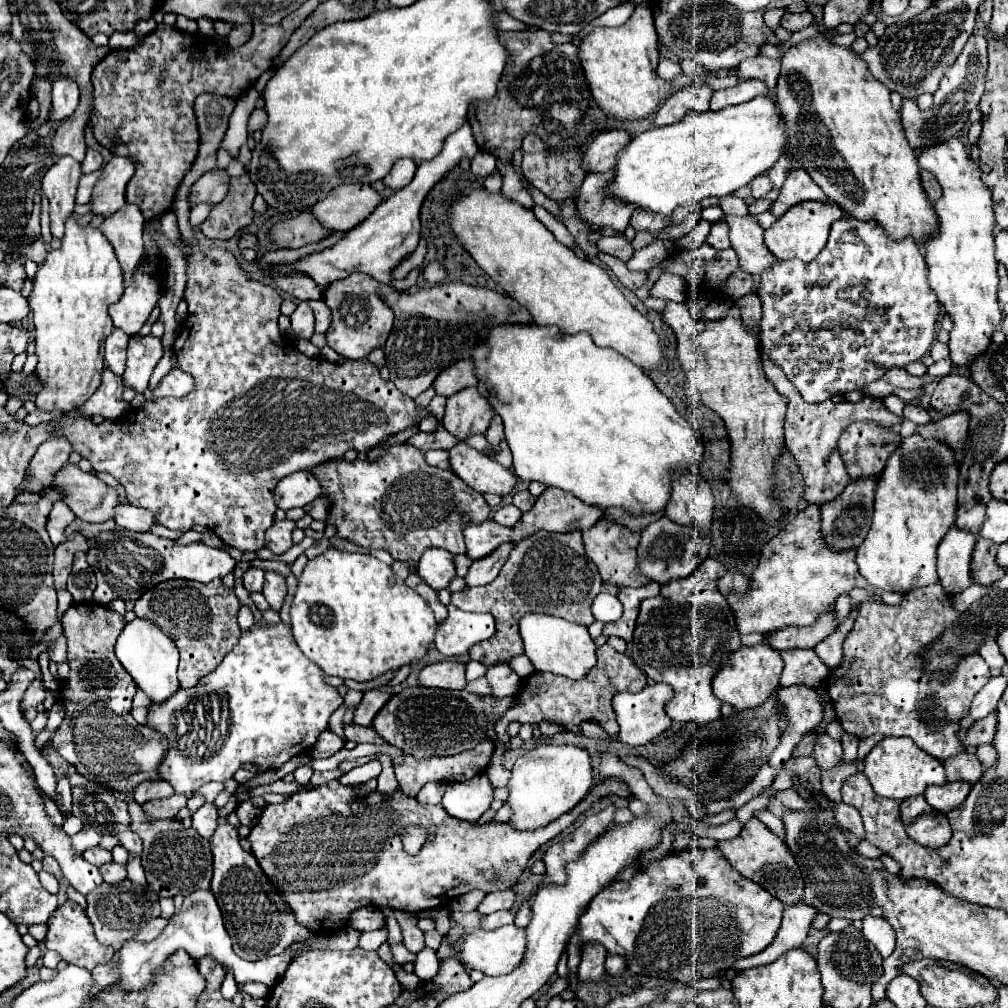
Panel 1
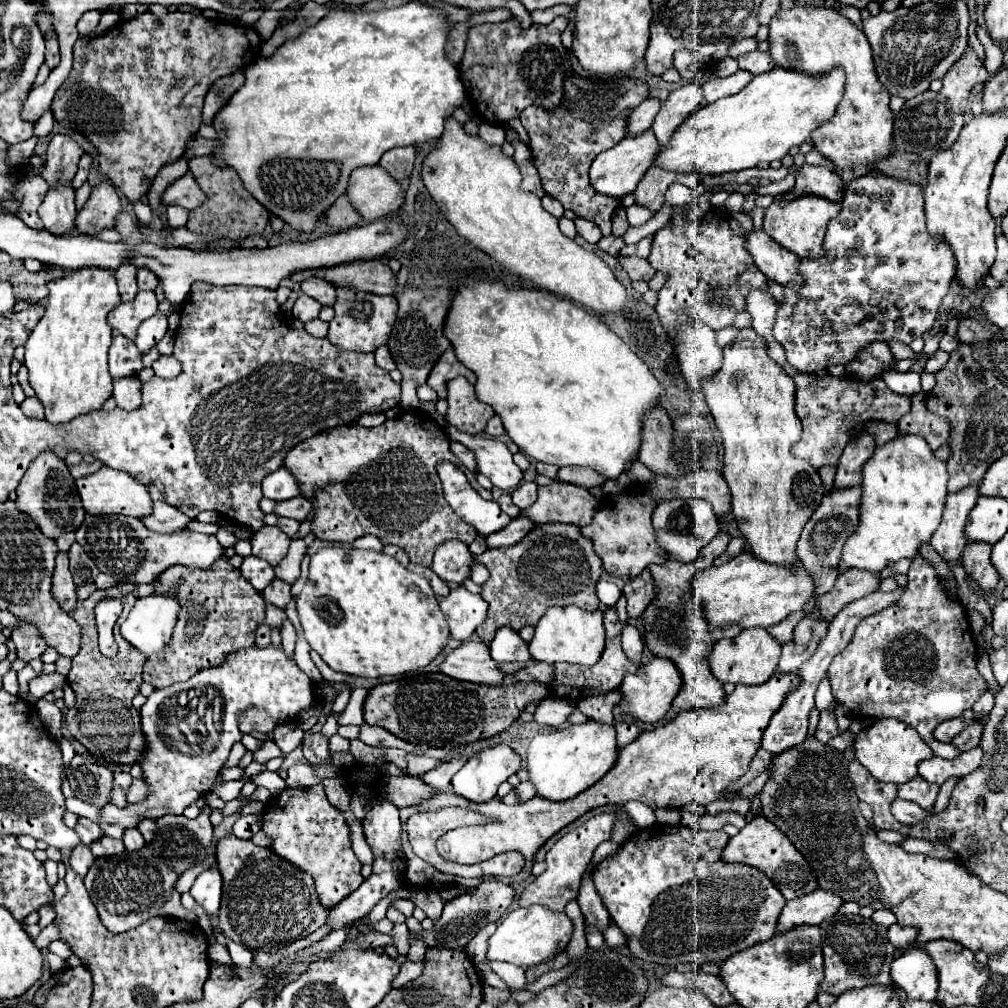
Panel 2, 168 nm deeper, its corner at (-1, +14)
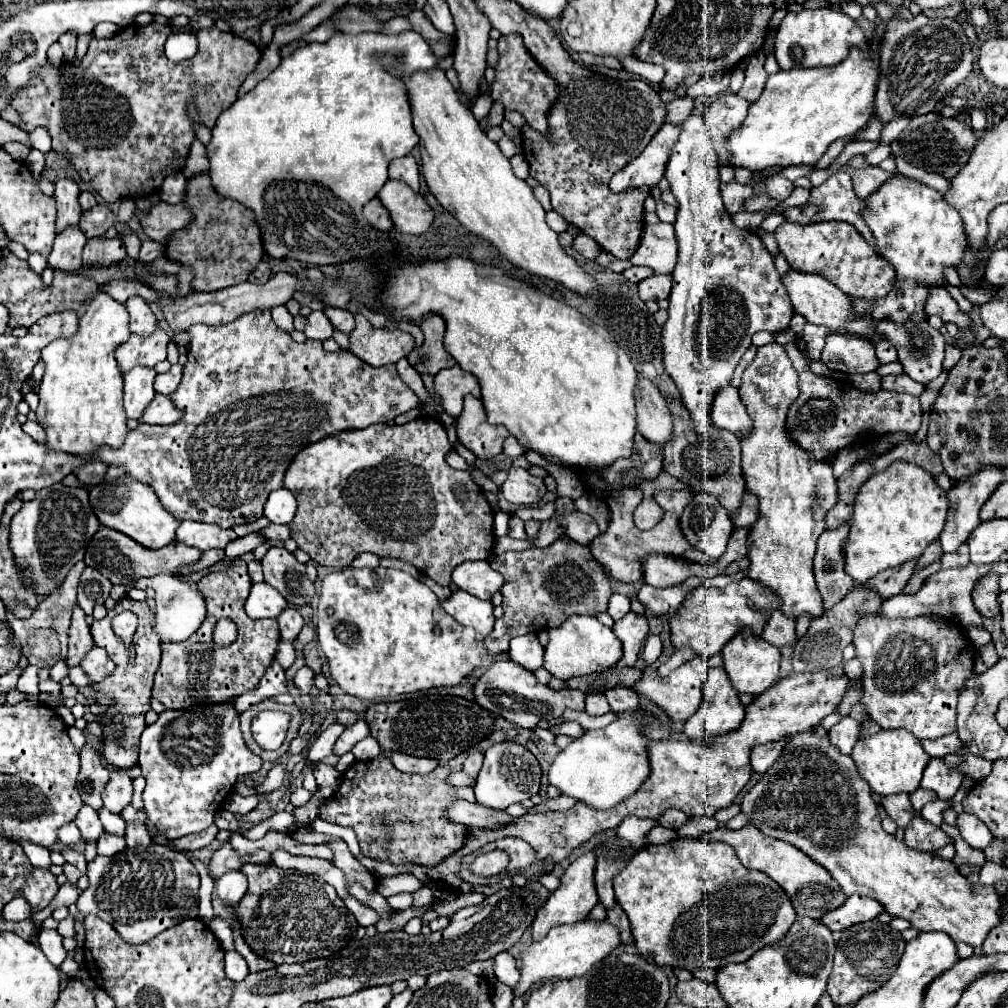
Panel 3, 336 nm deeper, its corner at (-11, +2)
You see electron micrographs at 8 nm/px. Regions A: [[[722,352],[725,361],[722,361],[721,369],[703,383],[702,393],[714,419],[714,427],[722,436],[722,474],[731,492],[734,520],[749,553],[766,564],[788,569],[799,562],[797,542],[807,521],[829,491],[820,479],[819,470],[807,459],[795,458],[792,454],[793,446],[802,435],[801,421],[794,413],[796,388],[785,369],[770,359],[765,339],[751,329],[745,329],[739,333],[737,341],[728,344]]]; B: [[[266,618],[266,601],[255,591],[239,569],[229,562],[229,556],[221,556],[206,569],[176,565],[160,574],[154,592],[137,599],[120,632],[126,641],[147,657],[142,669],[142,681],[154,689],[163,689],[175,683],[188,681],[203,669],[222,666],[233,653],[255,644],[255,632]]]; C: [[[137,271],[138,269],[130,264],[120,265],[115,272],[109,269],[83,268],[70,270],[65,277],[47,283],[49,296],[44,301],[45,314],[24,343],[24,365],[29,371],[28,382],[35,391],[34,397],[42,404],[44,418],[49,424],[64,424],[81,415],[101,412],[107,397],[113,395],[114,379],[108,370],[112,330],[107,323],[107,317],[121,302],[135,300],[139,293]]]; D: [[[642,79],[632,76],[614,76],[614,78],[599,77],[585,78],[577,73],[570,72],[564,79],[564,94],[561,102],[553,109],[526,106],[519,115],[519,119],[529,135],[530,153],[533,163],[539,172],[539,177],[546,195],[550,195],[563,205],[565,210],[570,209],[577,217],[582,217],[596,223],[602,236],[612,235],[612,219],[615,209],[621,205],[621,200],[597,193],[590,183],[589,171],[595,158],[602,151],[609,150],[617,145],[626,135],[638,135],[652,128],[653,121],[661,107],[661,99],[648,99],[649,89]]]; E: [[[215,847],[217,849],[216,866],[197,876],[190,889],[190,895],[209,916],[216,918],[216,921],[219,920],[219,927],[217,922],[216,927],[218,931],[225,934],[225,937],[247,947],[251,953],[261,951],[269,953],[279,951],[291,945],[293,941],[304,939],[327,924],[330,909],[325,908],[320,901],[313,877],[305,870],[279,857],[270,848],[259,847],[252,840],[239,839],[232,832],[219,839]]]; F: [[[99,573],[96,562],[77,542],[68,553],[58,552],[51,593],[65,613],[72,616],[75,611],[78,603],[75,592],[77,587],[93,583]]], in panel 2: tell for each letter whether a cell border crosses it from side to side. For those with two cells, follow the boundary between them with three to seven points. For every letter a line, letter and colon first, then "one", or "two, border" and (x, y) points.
A: one
B: two, border (154, 592), (170, 592), (179, 601), (180, 608), (167, 644), (160, 652), (147, 658)
C: two, border (114, 272), (113, 275), (118, 294), (122, 301)
D: two, border (647, 99), (643, 100), (628, 115), (626, 134)
E: two, border (215, 867), (218, 869), (222, 879), (221, 897), (216, 917)
F: two, border (68, 553), (67, 566), (72, 581), (77, 586)

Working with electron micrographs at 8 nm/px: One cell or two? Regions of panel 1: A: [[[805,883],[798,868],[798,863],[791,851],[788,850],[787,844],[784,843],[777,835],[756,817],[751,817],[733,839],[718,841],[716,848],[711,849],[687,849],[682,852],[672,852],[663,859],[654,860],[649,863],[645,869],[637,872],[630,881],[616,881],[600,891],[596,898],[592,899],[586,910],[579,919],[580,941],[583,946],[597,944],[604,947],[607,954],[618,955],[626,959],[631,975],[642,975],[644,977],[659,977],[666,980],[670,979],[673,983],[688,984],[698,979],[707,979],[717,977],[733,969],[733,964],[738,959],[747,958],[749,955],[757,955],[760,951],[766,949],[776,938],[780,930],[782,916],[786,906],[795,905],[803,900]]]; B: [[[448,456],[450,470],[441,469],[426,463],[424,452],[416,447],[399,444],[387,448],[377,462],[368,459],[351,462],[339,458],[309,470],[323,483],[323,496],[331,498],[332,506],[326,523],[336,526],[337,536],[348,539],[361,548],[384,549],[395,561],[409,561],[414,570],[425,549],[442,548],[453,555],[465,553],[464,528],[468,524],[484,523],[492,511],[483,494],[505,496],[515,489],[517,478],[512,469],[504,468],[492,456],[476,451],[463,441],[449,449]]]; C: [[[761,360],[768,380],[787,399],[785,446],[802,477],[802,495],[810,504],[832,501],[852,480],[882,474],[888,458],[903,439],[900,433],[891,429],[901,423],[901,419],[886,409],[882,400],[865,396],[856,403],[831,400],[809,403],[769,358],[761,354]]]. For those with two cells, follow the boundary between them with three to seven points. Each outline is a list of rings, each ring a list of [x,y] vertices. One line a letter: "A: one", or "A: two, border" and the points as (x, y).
A: two, border (717, 847), (741, 874), (759, 884), (787, 905)
B: two, border (450, 470), (471, 488), (482, 494)
C: two, border (890, 427), (870, 419), (855, 420), (839, 435), (839, 455), (852, 479)

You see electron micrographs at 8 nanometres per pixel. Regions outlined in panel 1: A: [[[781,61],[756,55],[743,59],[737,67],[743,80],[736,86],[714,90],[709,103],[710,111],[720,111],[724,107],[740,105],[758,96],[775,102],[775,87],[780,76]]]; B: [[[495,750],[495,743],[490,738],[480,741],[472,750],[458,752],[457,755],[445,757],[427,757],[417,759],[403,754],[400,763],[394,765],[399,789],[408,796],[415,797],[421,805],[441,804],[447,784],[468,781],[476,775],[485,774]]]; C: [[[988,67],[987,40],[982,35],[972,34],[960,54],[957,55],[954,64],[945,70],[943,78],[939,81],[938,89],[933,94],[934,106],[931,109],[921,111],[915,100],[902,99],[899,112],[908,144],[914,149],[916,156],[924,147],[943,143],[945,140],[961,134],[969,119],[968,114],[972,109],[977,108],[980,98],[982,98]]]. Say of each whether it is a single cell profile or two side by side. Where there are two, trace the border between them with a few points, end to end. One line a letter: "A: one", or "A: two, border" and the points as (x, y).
A: two, border (743, 80), (747, 78), (759, 79), (773, 91)
B: two, border (447, 783), (444, 781), (428, 782), (415, 795), (415, 798)
C: one

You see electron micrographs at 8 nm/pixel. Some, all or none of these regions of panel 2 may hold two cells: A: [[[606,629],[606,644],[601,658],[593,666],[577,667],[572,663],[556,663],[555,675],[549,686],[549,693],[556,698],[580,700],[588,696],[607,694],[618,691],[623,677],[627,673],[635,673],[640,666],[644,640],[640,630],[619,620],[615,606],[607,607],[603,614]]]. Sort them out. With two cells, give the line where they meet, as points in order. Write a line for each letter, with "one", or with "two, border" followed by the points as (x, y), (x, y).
A: two, border (626, 624), (621, 631), (621, 647), (624, 654), (631, 661), (638, 663)

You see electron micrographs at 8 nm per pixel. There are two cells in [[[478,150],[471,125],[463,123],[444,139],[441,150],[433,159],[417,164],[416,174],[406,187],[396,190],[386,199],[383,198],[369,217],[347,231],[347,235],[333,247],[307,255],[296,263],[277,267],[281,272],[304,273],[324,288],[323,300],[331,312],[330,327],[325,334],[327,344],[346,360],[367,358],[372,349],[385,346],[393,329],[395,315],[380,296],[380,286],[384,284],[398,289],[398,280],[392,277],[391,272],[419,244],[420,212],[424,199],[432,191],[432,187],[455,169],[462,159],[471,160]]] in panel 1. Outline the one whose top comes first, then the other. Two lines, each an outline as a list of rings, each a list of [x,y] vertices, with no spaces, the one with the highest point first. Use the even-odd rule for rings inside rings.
[[[463,123],[458,130],[450,133],[441,150],[433,159],[421,161],[417,164],[416,174],[412,181],[396,190],[393,195],[382,200],[379,207],[362,223],[347,231],[343,239],[336,242],[333,247],[303,257],[296,263],[281,264],[277,269],[281,272],[298,271],[304,273],[322,288],[326,288],[333,280],[345,278],[352,272],[361,272],[375,277],[380,284],[398,289],[398,280],[394,279],[391,272],[403,257],[409,256],[417,248],[421,237],[420,212],[424,199],[432,191],[432,187],[442,181],[445,175],[455,169],[462,159],[472,159],[478,153],[479,147],[473,137],[469,123]]]
[[[356,271],[324,288],[323,300],[331,312],[330,327],[325,334],[327,344],[346,360],[367,358],[372,349],[383,348],[390,336],[395,315],[380,296],[380,286],[375,277]]]

